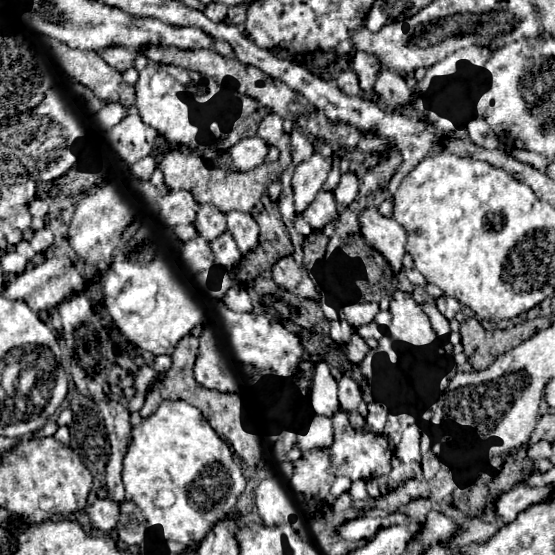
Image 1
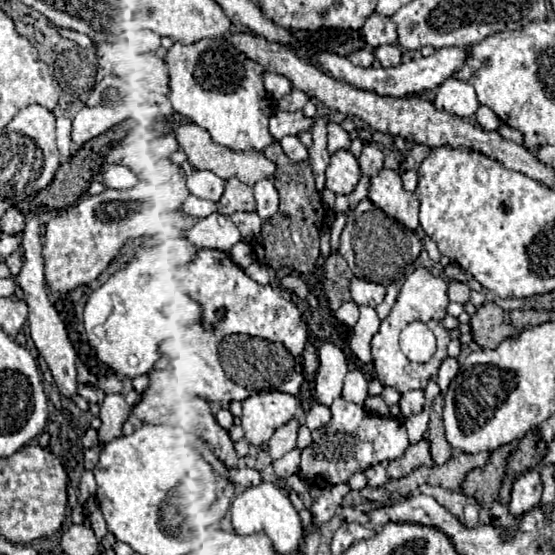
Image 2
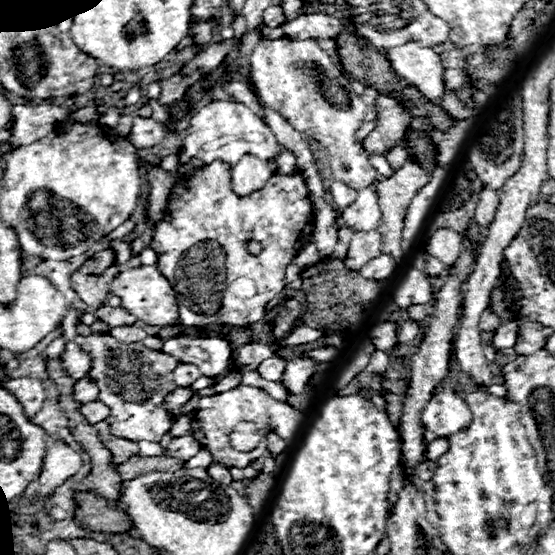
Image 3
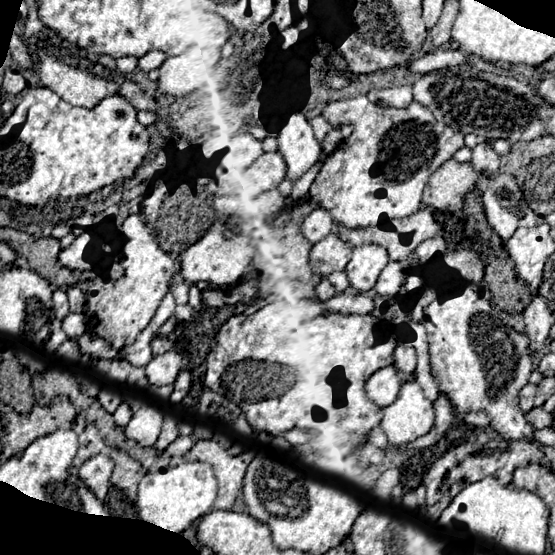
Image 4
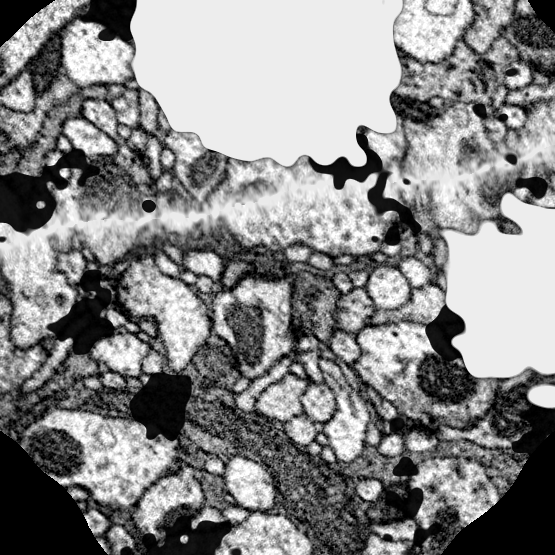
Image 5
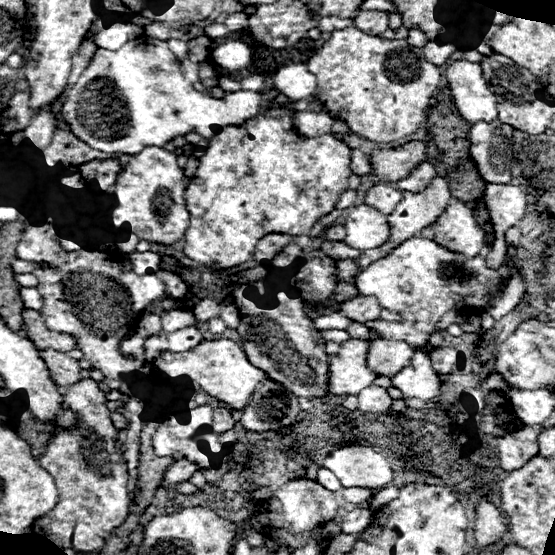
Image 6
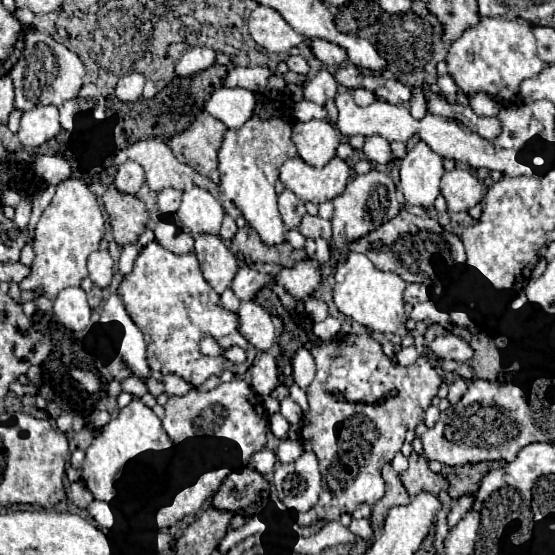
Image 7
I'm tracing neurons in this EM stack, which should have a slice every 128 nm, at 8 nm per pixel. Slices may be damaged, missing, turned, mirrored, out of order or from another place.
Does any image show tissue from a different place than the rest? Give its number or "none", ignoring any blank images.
none

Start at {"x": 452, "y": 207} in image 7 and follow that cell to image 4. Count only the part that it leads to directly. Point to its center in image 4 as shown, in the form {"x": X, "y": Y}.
{"x": 83, "y": 79}

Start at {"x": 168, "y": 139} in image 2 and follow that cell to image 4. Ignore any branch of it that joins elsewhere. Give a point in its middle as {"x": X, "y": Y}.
{"x": 425, "y": 251}

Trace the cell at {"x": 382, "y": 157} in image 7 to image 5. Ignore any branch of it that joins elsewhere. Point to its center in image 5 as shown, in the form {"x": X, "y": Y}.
{"x": 300, "y": 430}

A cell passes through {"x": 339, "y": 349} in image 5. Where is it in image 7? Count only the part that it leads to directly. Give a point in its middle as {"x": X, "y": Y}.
{"x": 293, "y": 211}

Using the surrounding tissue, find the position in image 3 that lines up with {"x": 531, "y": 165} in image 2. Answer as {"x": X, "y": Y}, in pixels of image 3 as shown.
{"x": 401, "y": 503}

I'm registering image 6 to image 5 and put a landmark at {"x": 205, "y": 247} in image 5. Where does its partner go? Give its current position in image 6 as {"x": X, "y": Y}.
{"x": 195, "y": 302}

